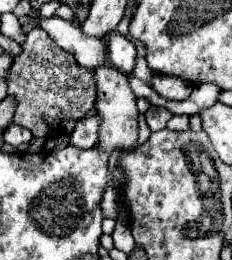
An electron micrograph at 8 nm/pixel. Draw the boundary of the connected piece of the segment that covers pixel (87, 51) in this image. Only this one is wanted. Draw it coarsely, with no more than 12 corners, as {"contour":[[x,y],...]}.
{"contour":[[58,16],[40,18],[40,28],[78,64],[96,70],[106,60],[100,38]]}

